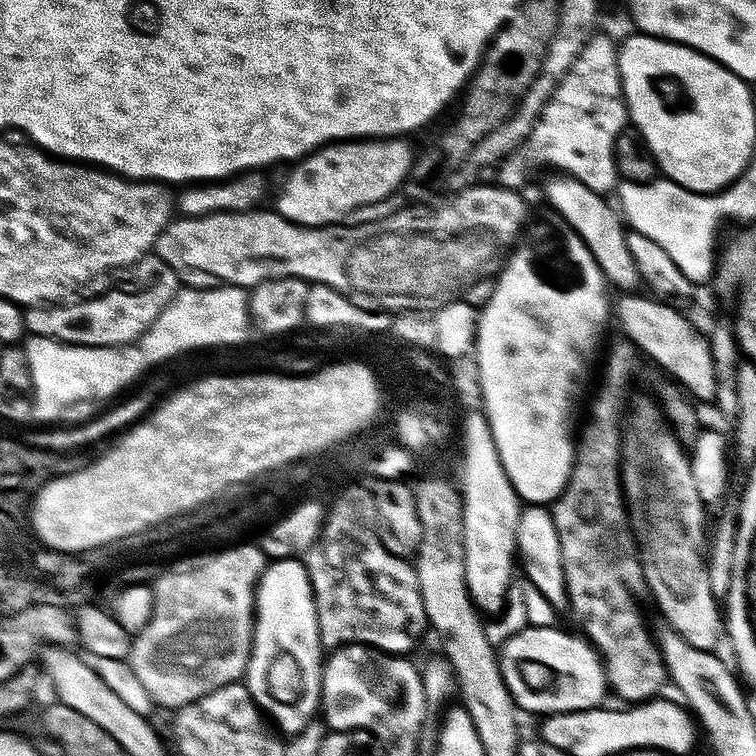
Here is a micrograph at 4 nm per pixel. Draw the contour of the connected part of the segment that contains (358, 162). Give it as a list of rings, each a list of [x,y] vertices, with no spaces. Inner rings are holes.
[[[357,138],[329,142],[309,152],[295,165],[276,196],[275,211],[290,222],[307,228],[339,225],[366,202],[393,195],[409,179],[414,168],[412,148],[404,138]],[[356,208],[356,209],[355,209]]]

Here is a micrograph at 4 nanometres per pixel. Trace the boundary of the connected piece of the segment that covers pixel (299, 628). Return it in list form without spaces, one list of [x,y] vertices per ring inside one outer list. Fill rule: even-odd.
[[[280,558],[272,563],[269,563],[263,573],[260,575],[257,585],[255,587],[255,622],[253,630],[253,643],[257,646],[264,646],[265,650],[272,652],[277,648],[277,656],[279,660],[274,668],[274,673],[270,672],[266,676],[266,692],[259,698],[258,702],[260,706],[265,710],[265,713],[272,717],[276,718],[275,723],[279,726],[279,729],[283,732],[288,732],[287,734],[295,734],[298,732],[304,731],[304,728],[310,724],[315,719],[315,712],[319,711],[323,692],[321,690],[321,678],[323,676],[323,661],[324,661],[324,649],[320,641],[320,630],[319,622],[317,620],[317,610],[316,610],[316,601],[314,599],[314,592],[312,590],[312,584],[308,578],[308,573],[306,571],[305,565],[298,559],[292,560],[293,558]]]

